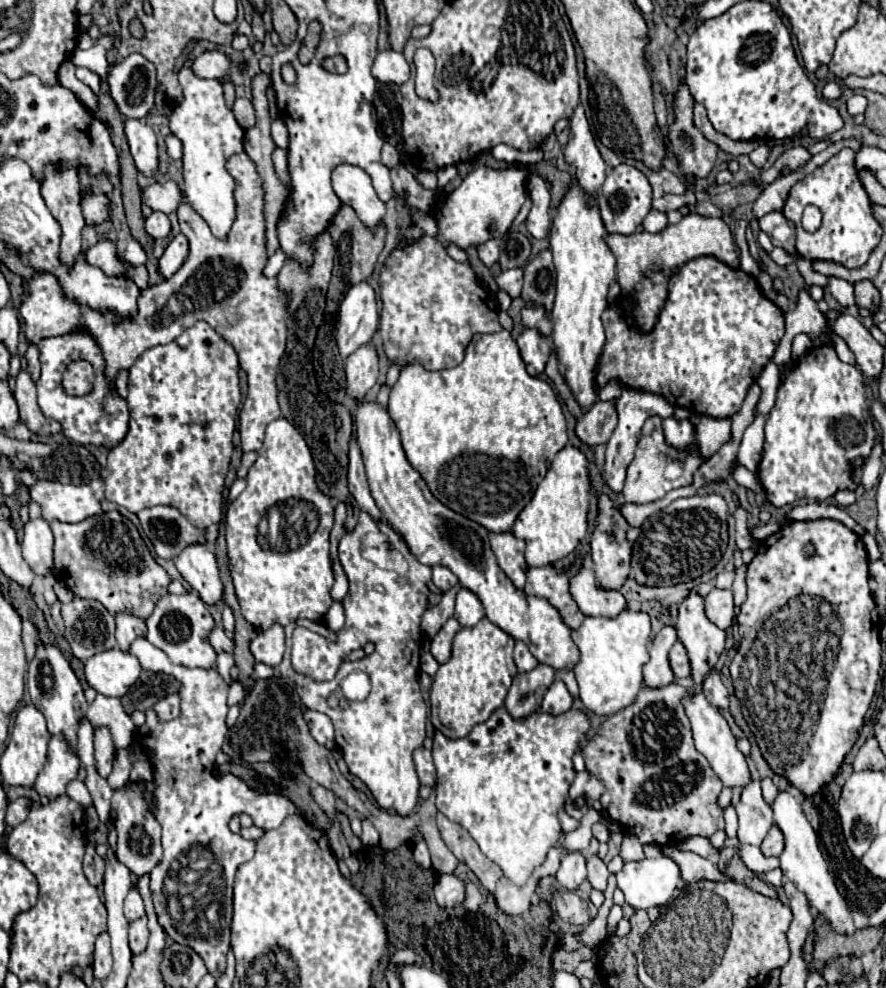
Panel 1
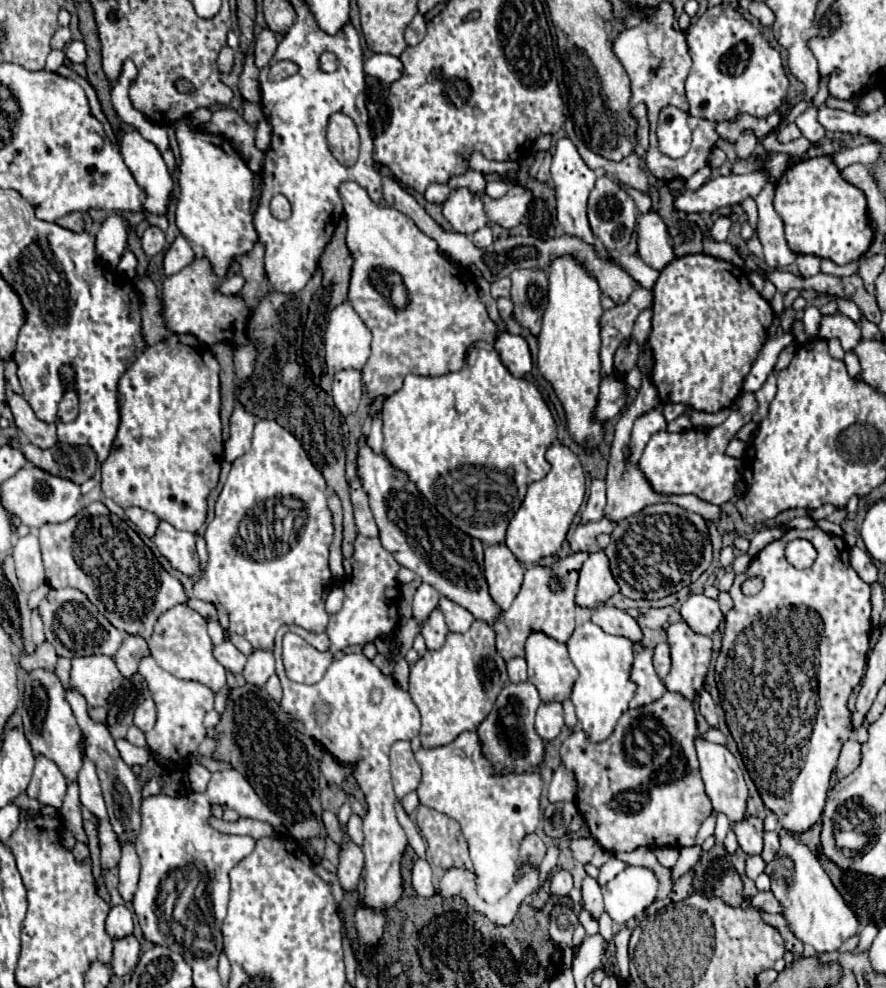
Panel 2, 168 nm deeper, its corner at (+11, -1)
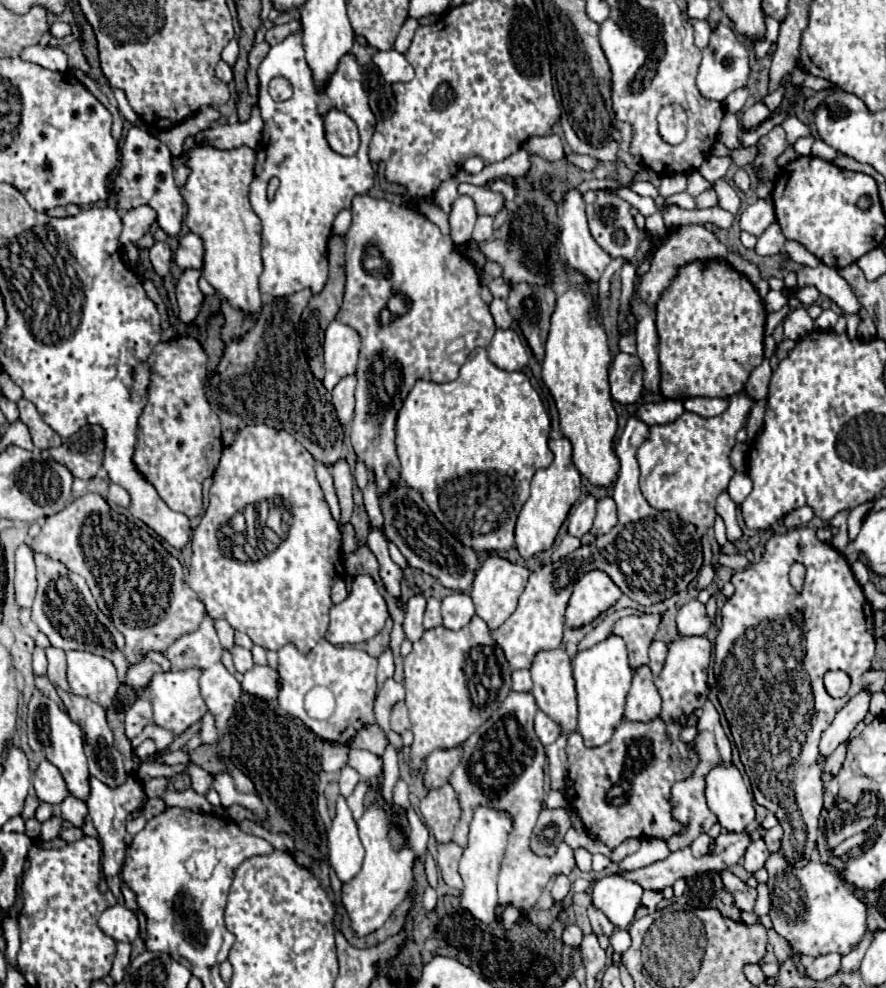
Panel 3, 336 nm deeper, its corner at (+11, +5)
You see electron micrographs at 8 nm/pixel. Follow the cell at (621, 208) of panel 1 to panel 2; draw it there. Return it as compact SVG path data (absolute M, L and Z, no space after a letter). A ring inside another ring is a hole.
M600 176L588 198L588 220L590 220L590 228L592 228L594 236L604 244L604 248L608 252L626 248L626 244L630 242L630 236L632 236L636 218L638 218L638 208L634 204L634 200L624 190L620 190L620 186L616 182L608 180L606 176Z

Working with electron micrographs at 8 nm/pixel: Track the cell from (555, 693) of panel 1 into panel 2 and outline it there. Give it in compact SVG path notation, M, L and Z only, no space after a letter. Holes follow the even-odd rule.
M548 702L540 704L538 714L536 714L536 732L544 742L554 740L564 726L564 716L562 716L562 704L560 702Z

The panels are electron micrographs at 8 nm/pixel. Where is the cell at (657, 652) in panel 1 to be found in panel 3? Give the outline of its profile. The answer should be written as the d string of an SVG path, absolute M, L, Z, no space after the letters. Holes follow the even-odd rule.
M644 664L634 670L632 688L626 696L626 720L646 722L648 718L656 718L662 710L662 698L654 686L654 674Z

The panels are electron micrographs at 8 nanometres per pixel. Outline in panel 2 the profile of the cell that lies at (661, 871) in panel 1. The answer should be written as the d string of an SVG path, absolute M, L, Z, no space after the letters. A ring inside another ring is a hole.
M628 866L614 880L602 886L606 914L616 924L626 924L656 900L658 880L648 868Z

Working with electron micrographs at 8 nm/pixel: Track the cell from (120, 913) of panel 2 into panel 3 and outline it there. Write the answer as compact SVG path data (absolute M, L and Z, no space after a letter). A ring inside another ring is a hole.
M116 904L108 910L104 910L98 920L98 926L104 934L108 934L110 938L120 940L120 942L134 942L134 938L138 934L136 914L122 904Z

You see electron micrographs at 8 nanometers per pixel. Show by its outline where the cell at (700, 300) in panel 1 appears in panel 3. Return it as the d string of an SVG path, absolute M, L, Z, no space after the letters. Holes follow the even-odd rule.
M694 260L678 268L672 284L656 304L656 328L660 338L660 374L662 396L684 400L694 396L730 398L740 392L750 372L764 360L764 324L766 308L752 282L736 272L726 260Z

